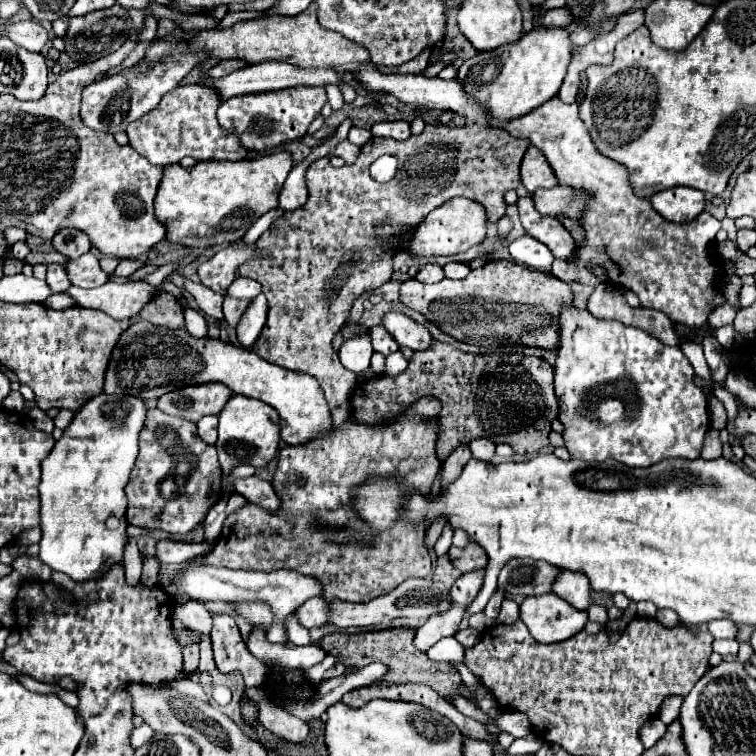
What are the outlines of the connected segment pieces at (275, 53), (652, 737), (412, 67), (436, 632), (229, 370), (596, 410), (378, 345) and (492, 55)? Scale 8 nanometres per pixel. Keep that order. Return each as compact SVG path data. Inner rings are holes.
M313 2L305 12L293 18L265 16L239 22L227 30L203 30L191 42L205 46L213 58L239 58L249 64L267 60L283 60L299 68L333 68L337 64L363 64L369 62L369 50L357 42L349 42L345 36L325 30L317 20L317 4Z
M651 718L649 722L645 722L645 726L641 726L641 742L643 742L643 746L651 748L659 738L663 738L665 732L667 732L667 726L659 718Z
M425 50L423 54L419 54L413 62L407 62L407 64L401 64L401 66L385 66L385 68L379 68L381 72L399 72L399 74L407 74L407 72L411 72L411 74L421 74L427 66L429 66L429 54L431 54L431 50Z
M441 614L441 618L429 618L421 628L415 630L415 648L425 652L431 648L435 642L439 642L445 636L453 636L459 628L461 618L449 618L449 614Z
M135 322L119 336L119 340L111 352L107 374L105 374L105 394L129 394L129 396L137 396L141 400L157 400L171 390L177 390L183 386L193 386L193 384L205 384L205 382L221 382L233 394L257 398L257 400L263 400L265 404L269 404L271 408L275 408L281 418L281 440L285 444L291 444L291 446L305 444L305 442L313 440L315 436L329 434L329 430L333 428L331 414L329 414L327 402L323 398L323 390L313 376L279 368L279 366L263 360L261 356L257 356L253 350L245 350L241 346L227 344L219 338L195 338L185 328L171 330L165 326L155 326L151 322Z
M563 306L561 314L559 314L559 350L557 350L557 362L555 362L555 396L559 400L559 420L565 426L563 438L565 438L565 448L569 450L571 458L579 458L579 460L607 460L613 458L617 462L623 462L627 466L633 468L649 468L659 460L665 458L697 458L701 456L701 446L705 432L709 430L709 412L707 412L707 396L705 392L695 384L695 372L691 362L687 360L687 356L683 354L681 348L669 348L661 342L657 342L657 338L653 338L651 334L631 328L631 326L623 326L617 320L599 320L595 318L589 310L581 310L577 306Z
M373 326L369 328L369 338L373 344L375 352L381 352L383 356L389 356L391 352L397 352L399 346L393 344L393 338L389 338L389 334L383 330L383 326Z
M539 26L523 34L517 42L499 46L497 50L479 52L465 60L457 72L457 78L465 82L465 90L485 104L495 118L507 122L531 112L559 92L571 62L571 52L573 44L567 28Z

